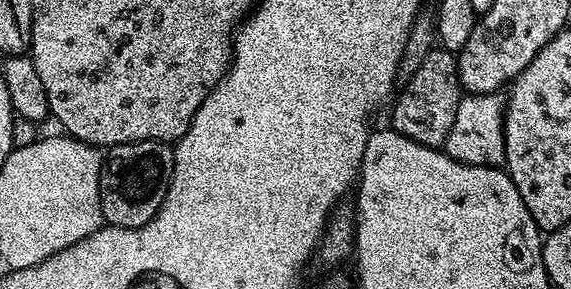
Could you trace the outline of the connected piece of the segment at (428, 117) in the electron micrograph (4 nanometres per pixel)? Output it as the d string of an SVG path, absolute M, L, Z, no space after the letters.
M431 50L416 75L401 88L398 95L394 100L395 108L391 111L390 126L421 145L442 148L451 138L453 125L461 119L459 60L456 52Z

